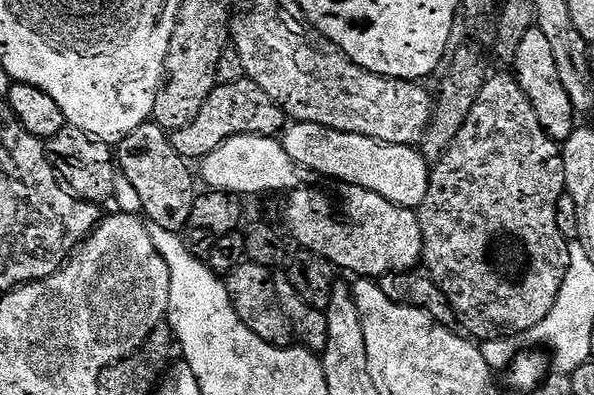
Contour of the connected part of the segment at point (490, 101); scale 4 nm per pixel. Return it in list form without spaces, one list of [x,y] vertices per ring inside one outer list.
[[[491,74],[484,89],[480,92],[480,97],[476,99],[472,113],[464,122],[464,127],[460,129],[460,133],[457,133],[451,147],[443,153],[442,159],[433,164],[428,193],[416,209],[422,230],[422,257],[425,270],[430,278],[436,281],[436,285],[442,290],[444,297],[448,297],[454,310],[455,320],[460,327],[462,325],[461,330],[467,336],[478,341],[522,337],[533,327],[540,325],[540,321],[544,321],[544,317],[548,317],[548,313],[552,313],[552,305],[556,305],[560,285],[564,285],[564,277],[568,273],[570,264],[570,243],[560,233],[560,225],[556,225],[556,209],[560,197],[564,194],[567,194],[566,178],[564,177],[564,161],[559,140],[551,137],[544,129],[544,125],[540,125],[540,117],[536,117],[536,109],[532,105],[532,101],[526,96],[524,89],[513,74]]]

